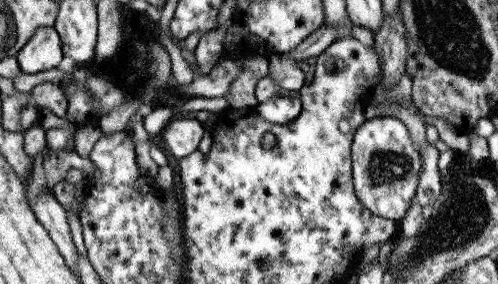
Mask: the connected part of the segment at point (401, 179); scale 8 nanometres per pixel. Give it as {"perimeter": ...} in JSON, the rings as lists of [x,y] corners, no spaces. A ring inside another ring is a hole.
{"perimeter":[[[375,117],[366,121],[357,128],[351,149],[351,164],[353,174],[353,186],[356,198],[362,202],[373,215],[385,219],[400,221],[411,206],[411,200],[416,198],[416,190],[422,174],[423,164],[421,155],[415,149],[413,139],[407,131],[407,125],[395,117]]]}

